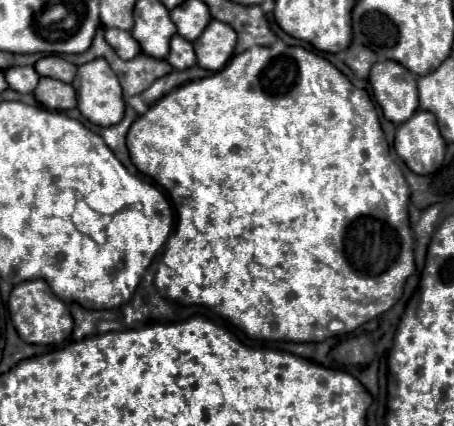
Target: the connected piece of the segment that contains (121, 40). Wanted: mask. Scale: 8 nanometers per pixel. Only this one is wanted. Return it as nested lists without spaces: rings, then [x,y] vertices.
[[[106,28],[106,40],[108,44],[112,44],[112,48],[122,60],[132,60],[136,54],[140,54],[140,44],[136,44],[130,32],[118,28]]]

